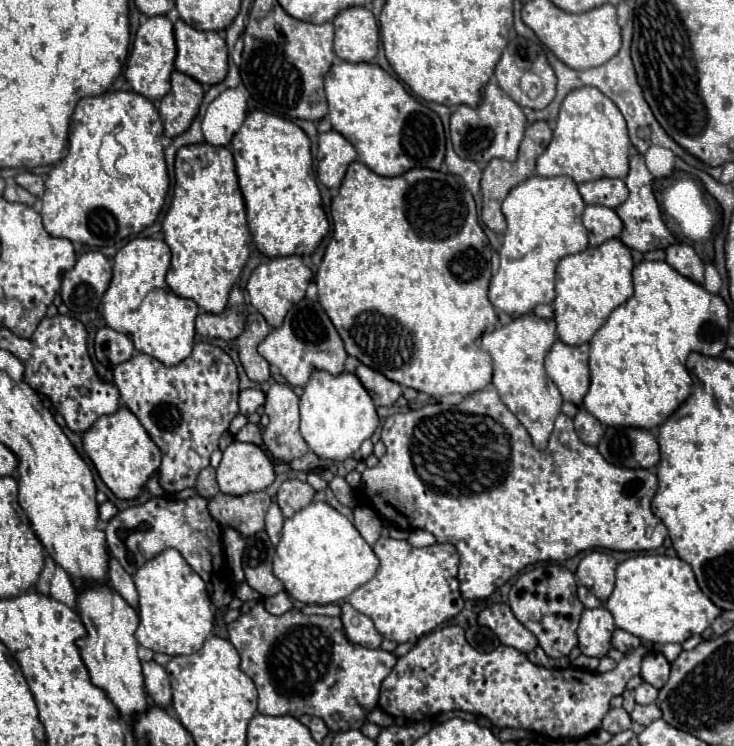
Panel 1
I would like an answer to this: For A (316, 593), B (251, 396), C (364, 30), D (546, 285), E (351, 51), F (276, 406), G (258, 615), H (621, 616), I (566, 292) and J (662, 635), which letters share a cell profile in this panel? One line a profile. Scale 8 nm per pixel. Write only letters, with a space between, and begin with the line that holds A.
A
B
C E
D
F
G
H J
I

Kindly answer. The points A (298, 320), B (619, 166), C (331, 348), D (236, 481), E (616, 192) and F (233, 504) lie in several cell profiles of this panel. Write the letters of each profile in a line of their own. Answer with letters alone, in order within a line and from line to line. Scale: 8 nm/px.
A C
B
D
E
F

